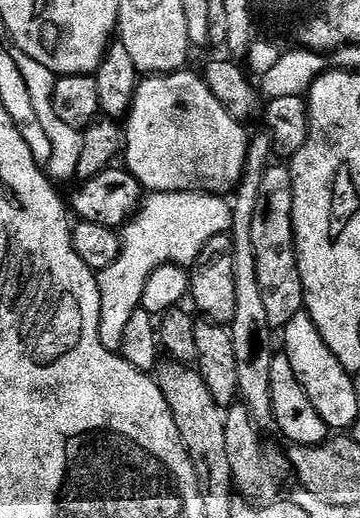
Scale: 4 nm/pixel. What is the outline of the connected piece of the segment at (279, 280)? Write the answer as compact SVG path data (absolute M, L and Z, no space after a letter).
M279 188L271 197L266 197L267 213L262 213L263 229L257 232L255 240L256 270L261 294L265 302L265 314L267 321L271 323L272 329L287 328L299 315L305 312L305 297L303 294L303 283L299 273L299 252L295 249L295 198L290 191Z

